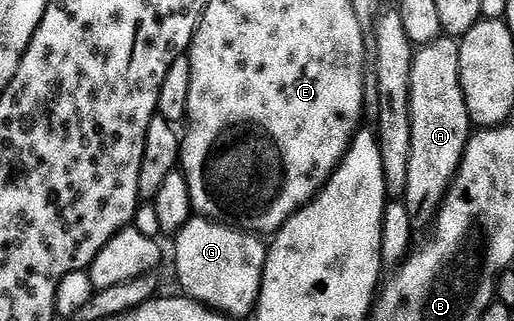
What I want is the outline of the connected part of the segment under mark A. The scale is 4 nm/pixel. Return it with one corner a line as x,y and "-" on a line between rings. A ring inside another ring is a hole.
442,37
434,43
424,44
414,54
409,78
409,104
413,121
411,161
404,198
410,204
425,203
430,213
436,212
445,202
449,188
457,177
457,170
461,168
471,134
469,109
461,84
460,53
460,42
453,37

